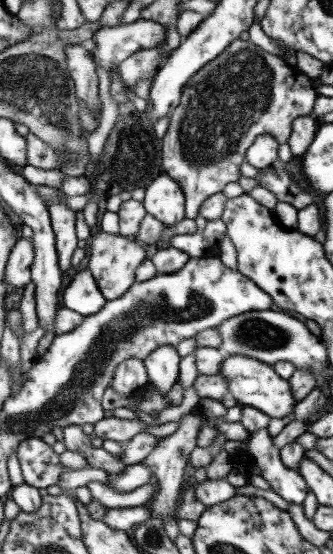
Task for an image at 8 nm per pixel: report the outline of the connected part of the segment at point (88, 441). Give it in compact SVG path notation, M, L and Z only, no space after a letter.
M64 426L66 448L86 456L86 462L90 462L94 468L102 468L106 474L116 474L116 472L122 472L126 468L126 464L116 460L110 452L96 450L92 446L92 442L94 440L84 432L82 426Z

